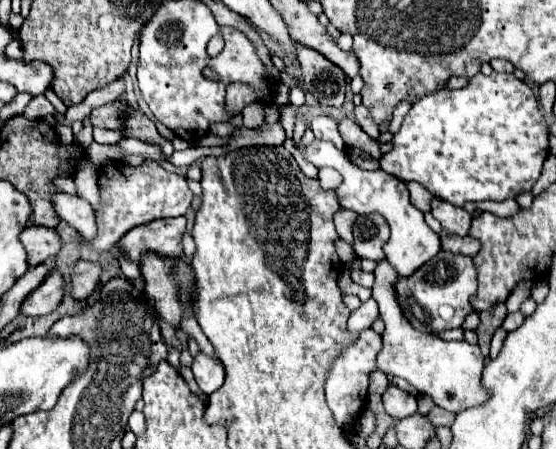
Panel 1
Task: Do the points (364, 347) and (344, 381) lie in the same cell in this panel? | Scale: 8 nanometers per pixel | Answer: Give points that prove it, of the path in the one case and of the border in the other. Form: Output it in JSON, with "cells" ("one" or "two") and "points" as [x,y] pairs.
{"cells":"one","points":[[360,362]]}

